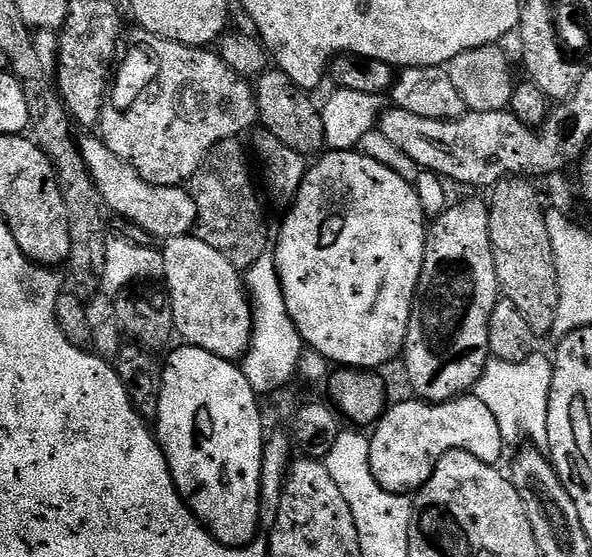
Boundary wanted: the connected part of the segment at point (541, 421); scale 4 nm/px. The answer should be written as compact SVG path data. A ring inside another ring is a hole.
M535 354L522 364L513 364L503 360L491 359L487 364L484 374L474 385L473 395L478 397L488 410L496 417L496 422L500 426L503 445L518 444L521 440L531 440L533 447L538 450L545 449L548 445L548 406L550 405L550 383L554 377L554 364L546 356Z

